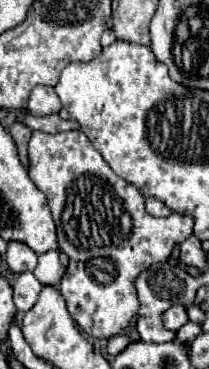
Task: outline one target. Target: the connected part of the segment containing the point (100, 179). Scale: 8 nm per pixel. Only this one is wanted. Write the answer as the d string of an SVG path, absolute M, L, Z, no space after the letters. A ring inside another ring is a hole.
M67 130L67 132L59 132L59 134L45 134L45 132L33 132L31 134L31 140L29 140L29 160L31 160L31 168L29 168L29 176L31 180L35 182L35 186L47 196L47 202L49 202L49 208L51 208L51 214L53 214L53 220L57 224L57 244L59 244L59 250L65 252L69 256L69 264L65 268L65 276L63 280L59 282L59 290L61 294L65 296L67 300L67 310L71 314L71 318L77 322L77 326L89 334L89 336L95 336L95 338L111 338L119 332L123 332L131 320L131 316L135 316L139 312L139 298L137 298L137 290L135 290L135 280L137 276L149 268L151 264L157 264L157 262L165 262L169 256L171 256L171 250L177 246L177 244L183 244L183 240L187 240L191 234L193 234L193 224L191 224L191 216L179 216L179 214L171 214L167 218L153 218L145 212L145 198L141 196L141 192L133 186L133 184L127 184L123 178L119 178L111 166L103 160L103 156L93 148L93 144L87 140L87 136L83 136L81 130Z

